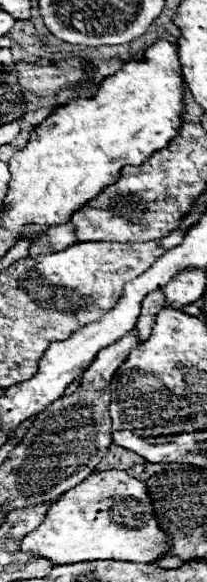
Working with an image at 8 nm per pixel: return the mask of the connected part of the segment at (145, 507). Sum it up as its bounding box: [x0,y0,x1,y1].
[22,470,170,564]

